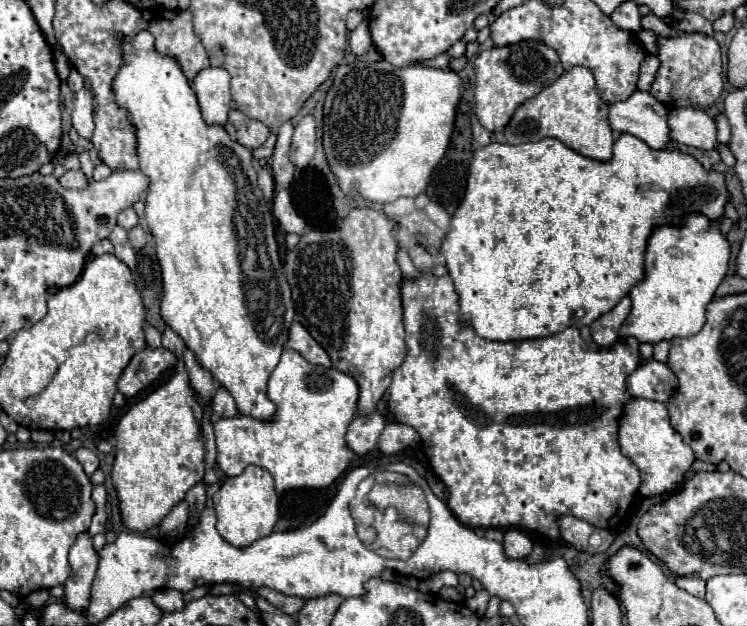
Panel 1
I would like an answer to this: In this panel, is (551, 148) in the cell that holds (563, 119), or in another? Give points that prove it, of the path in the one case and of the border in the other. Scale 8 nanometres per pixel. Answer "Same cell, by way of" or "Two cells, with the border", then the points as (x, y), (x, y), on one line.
Two cells, with the border (512, 145), (525, 144), (526, 142), (540, 141), (542, 138), (552, 137), (560, 140), (562, 144), (571, 148), (574, 152), (590, 158)

